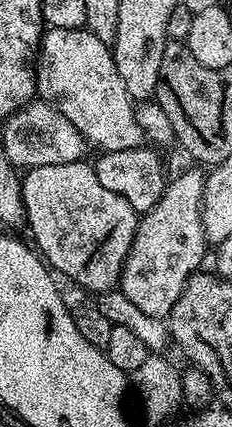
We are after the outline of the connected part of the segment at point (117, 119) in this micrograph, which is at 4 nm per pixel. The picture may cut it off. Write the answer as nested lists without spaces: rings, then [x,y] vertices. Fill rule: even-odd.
[[[51,27],[39,42],[35,78],[39,97],[67,116],[91,147],[106,153],[143,143],[144,135],[135,118],[136,108],[116,69],[113,51],[90,30]]]

